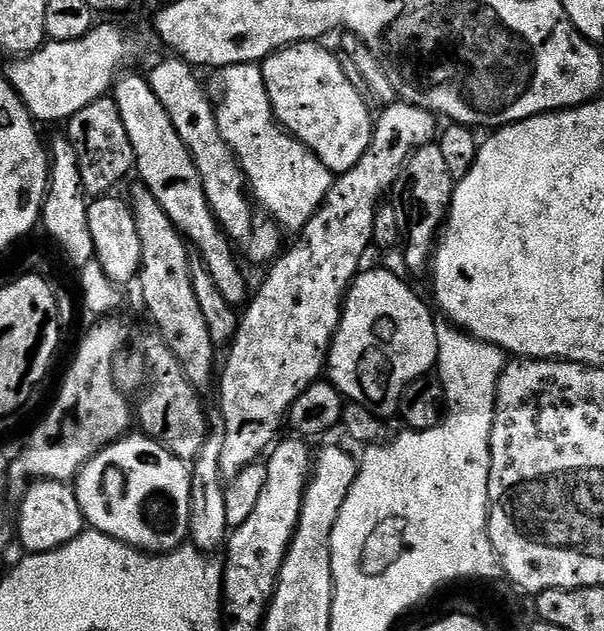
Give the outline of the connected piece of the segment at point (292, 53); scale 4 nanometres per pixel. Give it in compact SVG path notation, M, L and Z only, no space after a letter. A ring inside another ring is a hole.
M320 42L292 44L269 56L262 67L280 125L297 136L333 174L354 170L372 141L374 116L368 113L369 101L346 78L337 53Z

